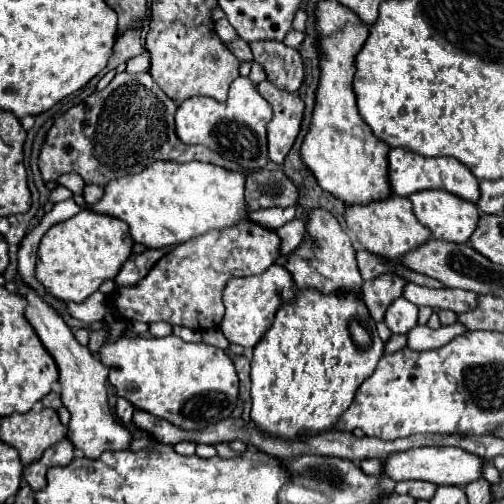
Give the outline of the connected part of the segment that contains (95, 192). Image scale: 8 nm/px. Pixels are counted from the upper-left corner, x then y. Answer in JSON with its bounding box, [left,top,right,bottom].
[83,184,103,204]

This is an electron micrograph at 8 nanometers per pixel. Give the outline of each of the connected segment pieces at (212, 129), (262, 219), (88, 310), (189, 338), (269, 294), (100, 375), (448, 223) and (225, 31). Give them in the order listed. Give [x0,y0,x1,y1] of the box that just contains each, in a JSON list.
[[175,76,273,166],[249,206,295,230],[67,292,105,324],[173,326,201,342],[221,264,295,348],[15,274,133,458],[409,190,477,244],[215,18,238,43]]

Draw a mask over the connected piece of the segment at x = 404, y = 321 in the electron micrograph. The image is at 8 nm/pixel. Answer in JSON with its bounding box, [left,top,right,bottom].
[385,298,417,334]

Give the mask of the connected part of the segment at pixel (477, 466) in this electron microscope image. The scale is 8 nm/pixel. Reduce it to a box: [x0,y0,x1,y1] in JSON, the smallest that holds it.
[383,446,481,486]

